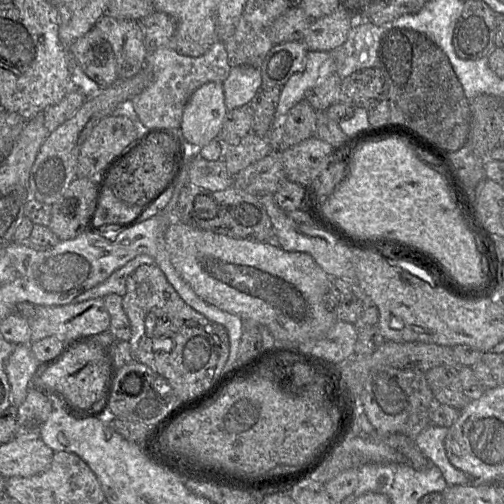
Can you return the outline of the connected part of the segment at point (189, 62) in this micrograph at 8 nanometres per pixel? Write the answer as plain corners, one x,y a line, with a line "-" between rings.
220,40
199,57
181,55
170,47
160,47
148,54
147,64
152,68
154,81
127,104
128,114
135,118
141,129
180,131
184,108
191,96
205,83
223,83
231,71
225,44

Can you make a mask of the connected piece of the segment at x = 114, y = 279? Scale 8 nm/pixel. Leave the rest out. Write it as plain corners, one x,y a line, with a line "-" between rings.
141,254
113,272
104,282
77,296
72,303
81,303
90,299
104,298
109,294
123,297
126,294
126,281
131,273
142,265
154,265
155,260
146,254

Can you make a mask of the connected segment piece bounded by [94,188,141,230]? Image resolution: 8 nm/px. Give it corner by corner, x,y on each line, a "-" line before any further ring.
105,188
94,219
96,230
113,226
125,226
135,222
140,216
139,206
126,205
113,192

